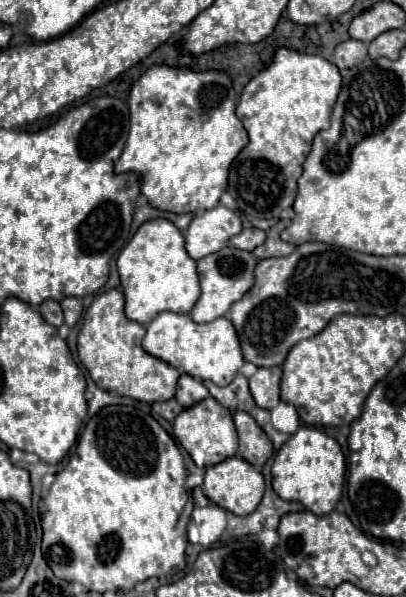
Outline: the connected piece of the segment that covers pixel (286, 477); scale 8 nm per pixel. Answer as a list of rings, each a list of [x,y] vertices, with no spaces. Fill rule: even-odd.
[[[300,426],[276,452],[272,464],[272,488],[280,498],[304,504],[316,516],[334,510],[344,486],[346,458],[340,444],[314,426]]]

